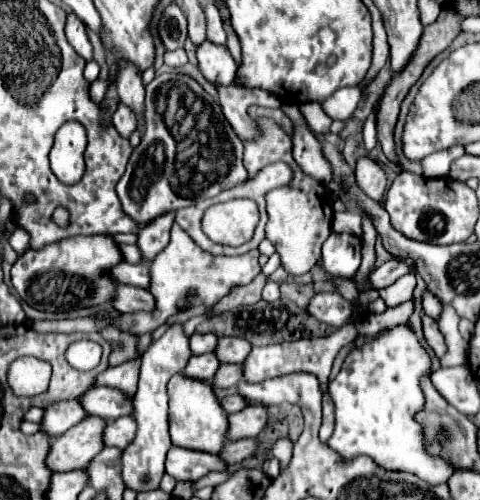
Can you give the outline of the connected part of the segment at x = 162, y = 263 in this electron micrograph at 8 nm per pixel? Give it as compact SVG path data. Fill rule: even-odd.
M178 223L172 225L170 231L170 243L168 247L156 255L152 261L152 271L150 271L150 287L148 291L154 295L154 311L138 311L138 313L121 314L116 321L116 325L122 331L130 331L134 335L144 335L152 333L158 329L162 323L166 323L172 315L186 307L214 307L222 297L226 297L234 287L248 285L258 273L258 249L240 255L240 257L216 257L206 251L202 251L186 231L180 229Z

